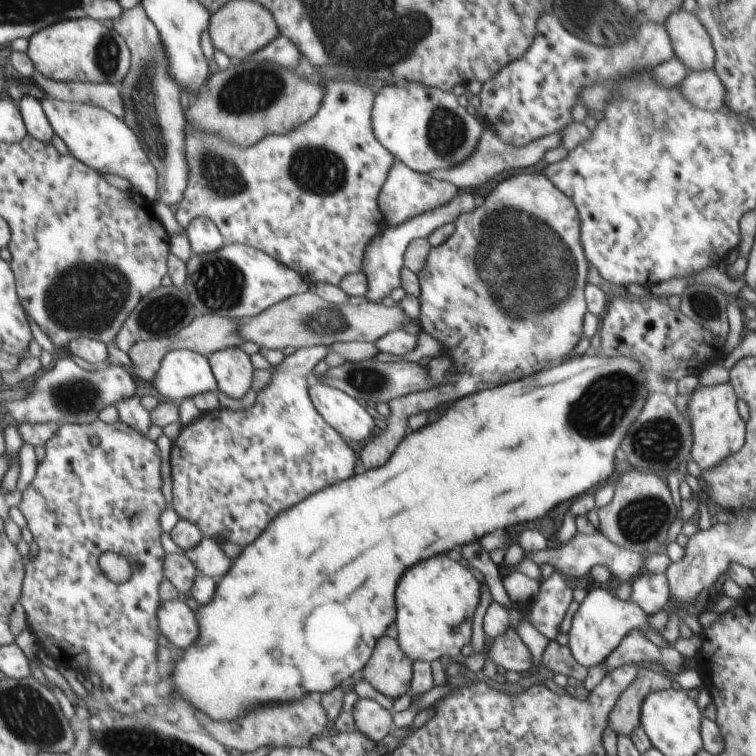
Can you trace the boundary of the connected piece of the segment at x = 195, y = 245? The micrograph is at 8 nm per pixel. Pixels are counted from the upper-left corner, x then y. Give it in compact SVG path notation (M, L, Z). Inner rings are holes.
M196 217L188 228L185 228L190 246L196 254L208 255L216 253L224 247L225 240L219 228L206 217Z

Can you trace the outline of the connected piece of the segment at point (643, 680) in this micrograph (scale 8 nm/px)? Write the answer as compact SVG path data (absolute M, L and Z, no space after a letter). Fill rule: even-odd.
M637 666L637 677L620 694L610 711L609 727L618 735L630 736L631 730L640 725L642 701L651 692L669 689L671 682L672 680L662 672L656 672L646 666Z

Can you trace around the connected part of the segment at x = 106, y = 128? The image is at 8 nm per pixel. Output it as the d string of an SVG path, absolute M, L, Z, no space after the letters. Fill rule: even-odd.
M58 99L40 100L44 114L54 132L62 138L69 153L86 166L102 175L117 174L132 183L138 194L146 195L151 201L157 198L158 175L155 166L140 146L139 138L117 115L109 110L85 103L69 103Z

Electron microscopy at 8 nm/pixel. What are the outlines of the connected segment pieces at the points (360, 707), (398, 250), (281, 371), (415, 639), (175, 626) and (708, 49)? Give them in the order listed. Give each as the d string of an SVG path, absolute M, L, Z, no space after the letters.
M358 699L353 708L355 728L376 744L394 730L393 711L373 699Z
M472 193L457 194L443 207L415 216L396 228L384 226L365 250L363 273L367 278L368 290L364 297L370 302L382 303L386 296L391 296L391 292L401 286L401 268L405 266L403 256L408 243L420 237L427 238L437 228L448 223L455 223L461 214L472 212L477 206Z
M329 346L296 349L279 365L270 368L273 376L269 385L257 393L252 407L243 410L220 407L182 425L178 437L171 442L171 506L180 519L195 524L204 539L222 538L244 548L254 542L278 514L326 486L355 475L357 459L354 450L320 416L309 395L313 368L328 352Z
M448 556L430 558L416 564L400 578L396 588L397 641L402 652L412 661L426 661L449 657L461 660L462 648L470 643L472 618L480 598L479 582L466 566Z
M184 598L162 602L158 613L162 636L171 648L184 650L198 636L198 624Z
M683 8L669 14L664 22L675 57L688 72L709 71L714 68L716 55L709 32L697 19L696 13Z

